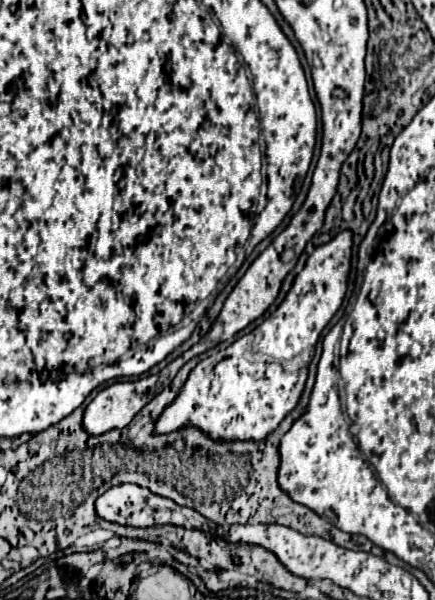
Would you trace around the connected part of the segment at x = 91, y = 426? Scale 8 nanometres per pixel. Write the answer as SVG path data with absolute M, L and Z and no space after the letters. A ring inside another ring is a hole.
M183 353L181 357L177 357L175 361L171 361L167 367L163 367L157 375L149 375L149 377L141 377L137 381L121 381L121 383L115 383L111 387L105 387L103 391L97 393L97 397L85 407L85 413L83 413L83 429L89 433L89 435L101 435L101 433L107 433L111 429L123 429L131 423L131 419L155 397L159 395L171 381L173 377L177 375L177 371L195 355L187 355Z

